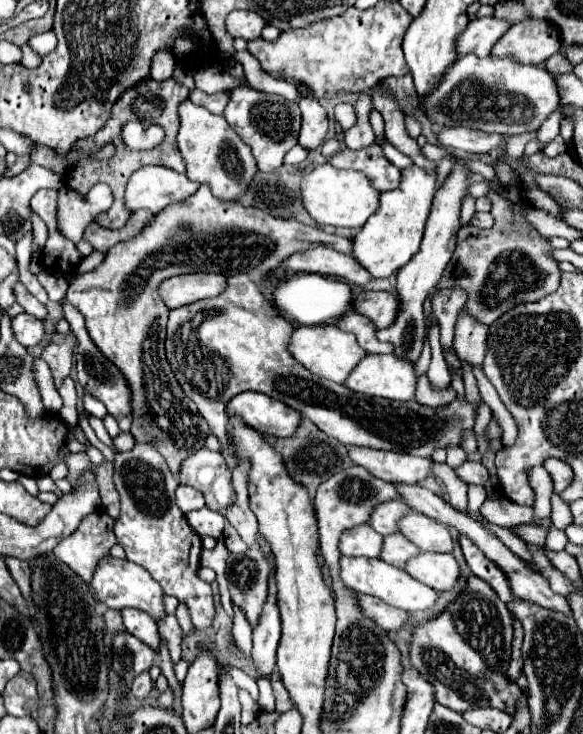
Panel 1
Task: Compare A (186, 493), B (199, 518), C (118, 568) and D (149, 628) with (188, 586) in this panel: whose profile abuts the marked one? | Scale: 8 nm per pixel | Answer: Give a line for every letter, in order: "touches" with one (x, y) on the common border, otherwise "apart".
A: touches (176, 503)
B: touches (191, 527)
C: touches (148, 573)
D: apart

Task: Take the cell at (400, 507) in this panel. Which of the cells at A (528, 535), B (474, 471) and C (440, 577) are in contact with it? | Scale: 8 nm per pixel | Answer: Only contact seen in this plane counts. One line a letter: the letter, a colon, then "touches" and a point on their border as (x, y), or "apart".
A: apart
B: apart
C: apart

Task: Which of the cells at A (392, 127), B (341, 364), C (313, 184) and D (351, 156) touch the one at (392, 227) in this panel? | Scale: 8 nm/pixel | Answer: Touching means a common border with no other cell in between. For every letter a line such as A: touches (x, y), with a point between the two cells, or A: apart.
A: touches (424, 169)
B: apart
C: touches (376, 209)
D: touches (397, 185)

